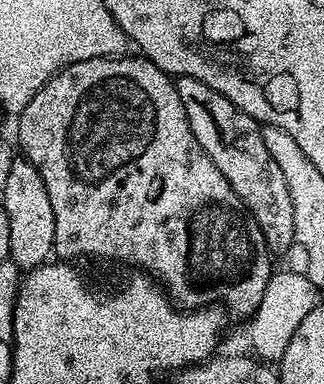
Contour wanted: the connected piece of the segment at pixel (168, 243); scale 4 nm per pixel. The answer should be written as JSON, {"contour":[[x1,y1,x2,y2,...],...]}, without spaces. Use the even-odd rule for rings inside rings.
{"contour":[[125,54,119,58,103,56,93,60,74,62,66,66,18,114,20,120,16,124,16,136,20,139,23,159,29,160,41,175,46,186,46,194,50,196,50,207,54,210,54,246,53,253,64,262,81,262,80,260,121,260,129,264,132,270,139,270,157,281,168,293,168,299,184,310,195,310,205,306,220,305,226,309,227,315,251,318,258,310,258,302,262,302,262,294,266,294,266,286,274,271,273,255,268,251,262,230,258,230,256,219,248,212,248,208,234,194,230,182,210,162,210,158,198,146,194,134,190,130,190,122,186,118,186,110,182,106,182,98,178,98,173,77,163,72,143,58]]}

